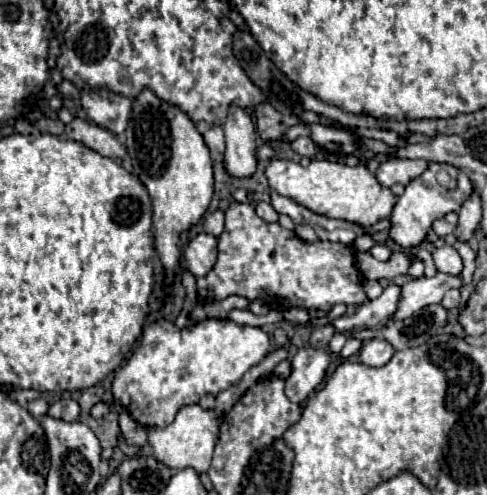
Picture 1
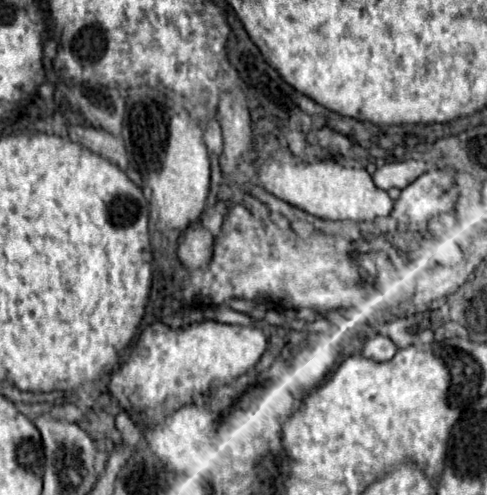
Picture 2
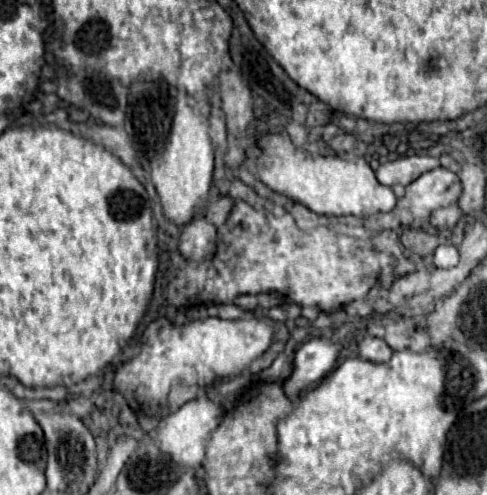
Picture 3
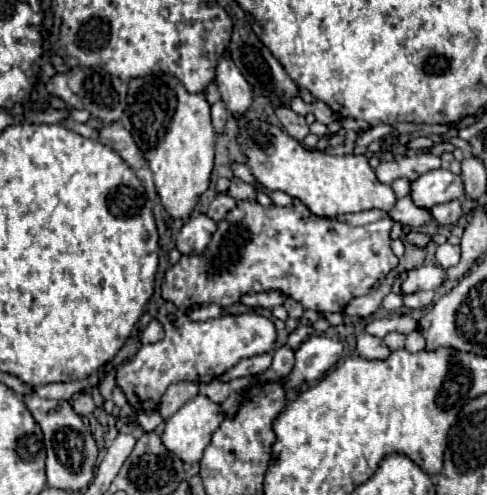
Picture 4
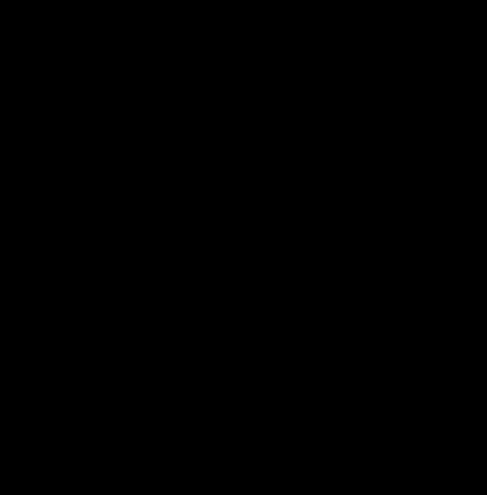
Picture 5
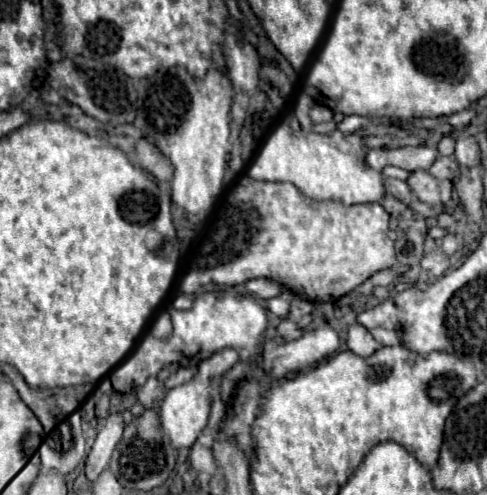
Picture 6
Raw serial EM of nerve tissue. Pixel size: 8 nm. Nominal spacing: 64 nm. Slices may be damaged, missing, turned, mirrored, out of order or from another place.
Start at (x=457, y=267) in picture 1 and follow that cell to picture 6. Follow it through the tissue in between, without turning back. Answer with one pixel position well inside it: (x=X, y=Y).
(x=454, y=244)

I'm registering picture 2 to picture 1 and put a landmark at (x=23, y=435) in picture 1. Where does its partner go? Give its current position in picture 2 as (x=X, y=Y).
(x=20, y=438)

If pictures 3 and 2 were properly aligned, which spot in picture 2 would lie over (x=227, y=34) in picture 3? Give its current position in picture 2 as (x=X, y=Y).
(x=224, y=37)

